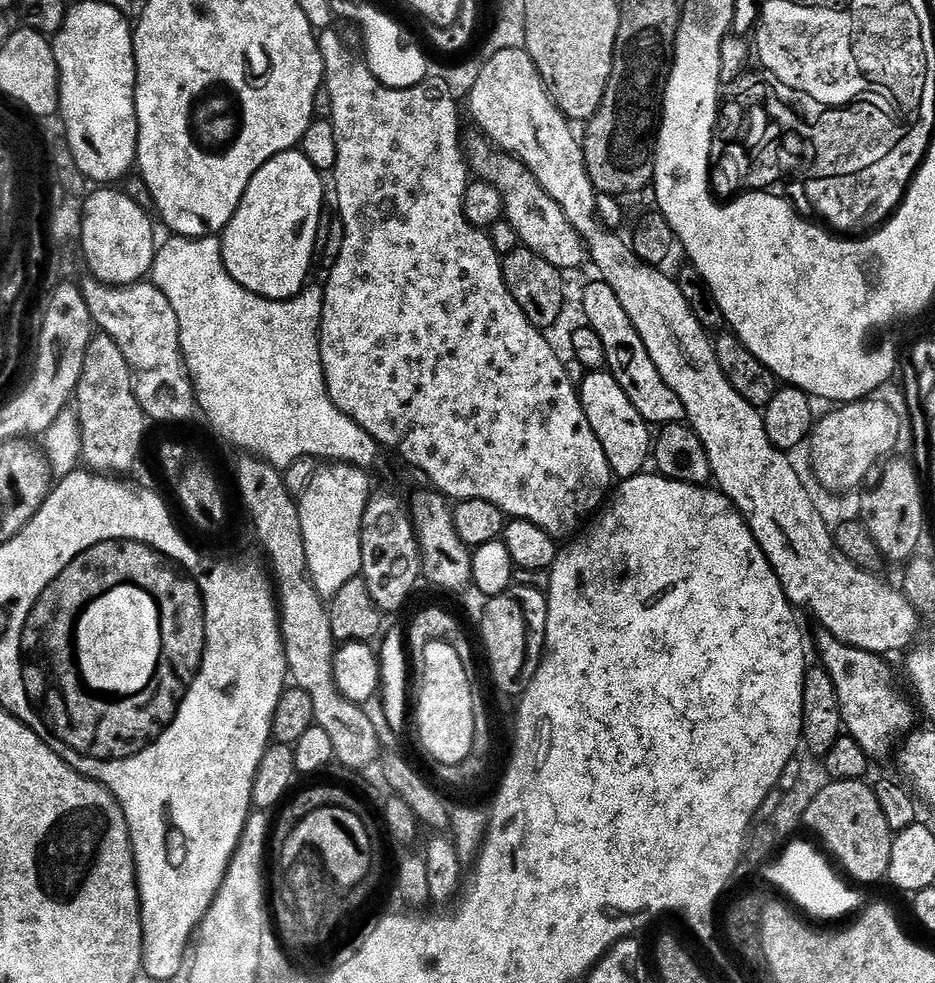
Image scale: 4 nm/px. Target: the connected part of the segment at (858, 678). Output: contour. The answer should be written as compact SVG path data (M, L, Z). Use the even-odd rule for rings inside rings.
M821 631L819 635L816 640L816 648L820 651L819 663L833 680L847 735L852 737L870 758L886 755L917 727L917 705L909 699L903 687L900 689L896 685L883 655L858 650L826 631Z

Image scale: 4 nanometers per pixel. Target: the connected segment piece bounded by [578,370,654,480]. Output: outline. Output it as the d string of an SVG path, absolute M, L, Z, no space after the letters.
M607 370L589 371L584 381L579 381L580 404L584 407L586 418L598 438L602 442L602 450L606 450L606 458L612 467L613 477L629 480L645 471L644 463L649 463L650 453L654 448L654 436L647 420L634 410L634 402L626 398L626 390L618 386L611 372Z

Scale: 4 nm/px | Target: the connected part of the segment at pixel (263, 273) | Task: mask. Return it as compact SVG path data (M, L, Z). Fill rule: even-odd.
M300 150L278 154L258 169L250 186L246 186L246 194L238 210L232 215L232 221L222 233L224 265L234 282L238 282L247 292L253 292L261 300L291 300L304 291L309 283L308 271L312 268L312 255L320 240L324 180L322 173Z

